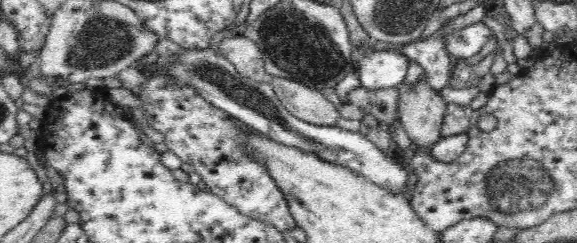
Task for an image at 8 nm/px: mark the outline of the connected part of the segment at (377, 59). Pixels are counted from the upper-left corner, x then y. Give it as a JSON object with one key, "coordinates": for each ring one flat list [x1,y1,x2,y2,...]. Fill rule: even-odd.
{"coordinates":[[393,49,368,51,355,65,360,86,369,90,398,88,405,80,409,60,407,55]]}

